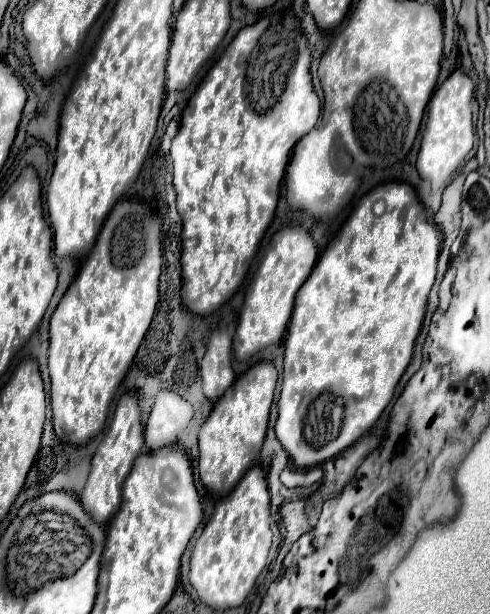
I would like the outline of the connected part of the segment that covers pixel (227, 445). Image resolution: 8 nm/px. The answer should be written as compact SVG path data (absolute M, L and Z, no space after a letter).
M262 361L250 367L236 383L216 401L210 417L200 429L198 445L200 445L200 481L214 493L228 495L242 475L248 471L252 461L260 455L270 407L274 401L274 389L278 383L278 373L274 363Z

